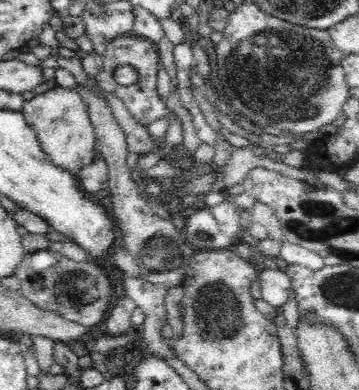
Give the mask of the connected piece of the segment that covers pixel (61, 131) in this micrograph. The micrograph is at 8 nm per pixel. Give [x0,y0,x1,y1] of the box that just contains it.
[22,88,99,181]

